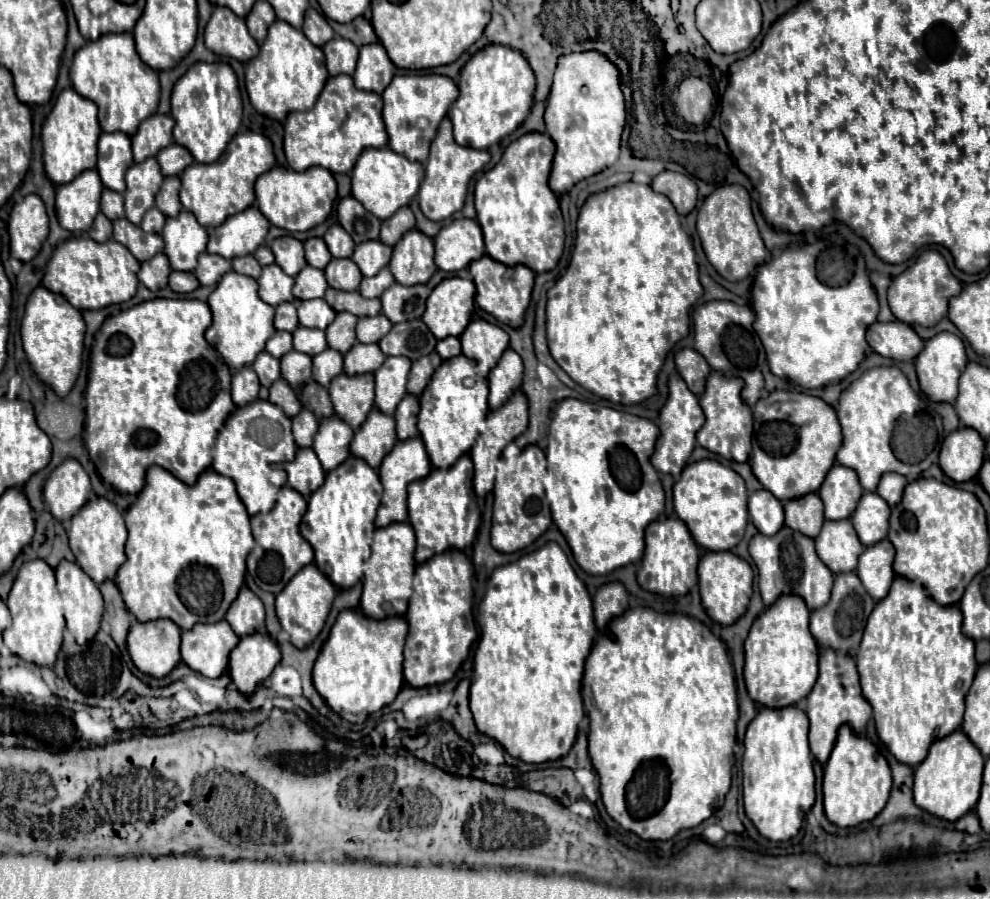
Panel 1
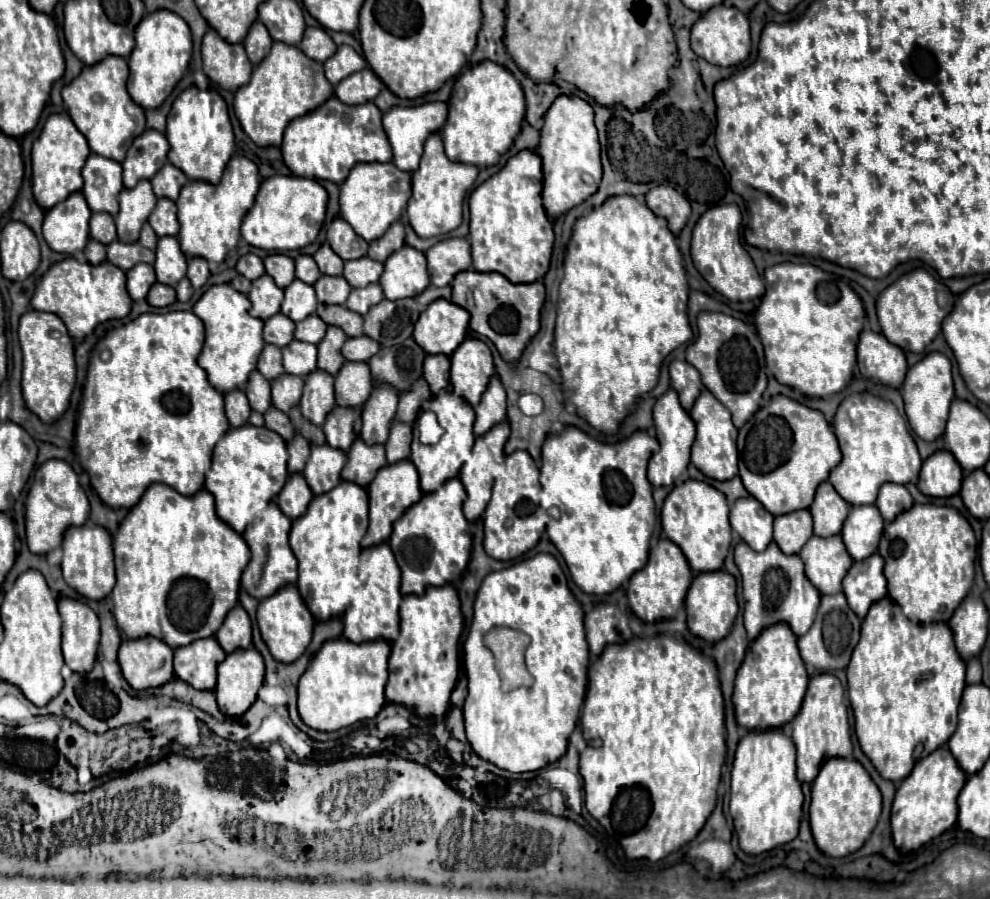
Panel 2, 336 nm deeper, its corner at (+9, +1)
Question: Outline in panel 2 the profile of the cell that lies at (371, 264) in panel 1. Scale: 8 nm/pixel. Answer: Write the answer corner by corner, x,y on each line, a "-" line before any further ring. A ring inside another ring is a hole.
362,256
356,260
346,260
342,276
350,282
352,288
362,288
372,282
378,282
378,278
382,276
382,270
384,270
382,262

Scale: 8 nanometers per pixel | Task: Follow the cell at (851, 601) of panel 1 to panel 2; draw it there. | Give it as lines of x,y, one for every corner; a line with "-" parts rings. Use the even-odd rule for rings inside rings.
842,592
836,596
822,596
814,626
804,636
798,638
802,660
824,672
846,668
850,662
850,654
854,650
854,638
858,644
858,634
860,634
860,618
854,614
854,610
850,610
846,596

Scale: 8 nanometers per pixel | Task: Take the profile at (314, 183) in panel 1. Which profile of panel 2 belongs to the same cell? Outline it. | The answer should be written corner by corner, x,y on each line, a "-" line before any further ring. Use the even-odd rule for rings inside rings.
274,176
260,184
254,206
242,220
242,238
264,250
298,250
316,240
326,216
328,192
312,178

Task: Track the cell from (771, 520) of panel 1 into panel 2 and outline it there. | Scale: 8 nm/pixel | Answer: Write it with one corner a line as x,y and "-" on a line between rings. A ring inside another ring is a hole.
752,496
740,498
730,508
730,524
740,538
754,550
762,552
772,542
774,516

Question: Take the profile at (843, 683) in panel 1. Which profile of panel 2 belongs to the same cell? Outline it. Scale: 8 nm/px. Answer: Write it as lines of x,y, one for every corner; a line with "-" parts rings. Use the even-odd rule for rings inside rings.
828,672
812,676
808,684
808,692
804,696
802,708
792,720
792,740
798,752
798,780
812,782
818,776
820,766
834,756
852,756
852,740
850,740
850,724
848,724
848,706
844,696
842,682

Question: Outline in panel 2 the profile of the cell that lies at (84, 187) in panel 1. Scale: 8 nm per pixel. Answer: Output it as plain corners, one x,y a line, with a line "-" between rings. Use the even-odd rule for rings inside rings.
82,192
70,194
66,200
46,210
42,226
44,240
54,252
74,254
76,250
82,250
90,238
90,216
92,210

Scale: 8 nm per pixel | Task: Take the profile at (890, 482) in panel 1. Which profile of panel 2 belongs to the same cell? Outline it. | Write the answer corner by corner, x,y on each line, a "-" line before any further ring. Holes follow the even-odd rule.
886,482
880,486
876,506
886,522
894,520
902,510
908,510
912,504
914,504
914,500
912,500
910,492
906,490
906,486
898,486
892,482

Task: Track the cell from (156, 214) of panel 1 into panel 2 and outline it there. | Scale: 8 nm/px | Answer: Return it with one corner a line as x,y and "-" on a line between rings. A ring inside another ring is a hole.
144,222
144,226
142,226
142,232
140,232
140,240
138,240
142,246
146,246
146,248
150,248
150,250
154,250
156,248
156,242
158,242
158,236
156,236
156,232
152,230
152,226
148,224
148,222

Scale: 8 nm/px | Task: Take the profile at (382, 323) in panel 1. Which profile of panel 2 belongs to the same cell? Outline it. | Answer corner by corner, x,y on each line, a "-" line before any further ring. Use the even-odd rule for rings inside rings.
358,336
358,338
348,338
342,346
342,354
346,360
352,362
366,362
370,360
376,352
380,350
380,344
372,340
370,336

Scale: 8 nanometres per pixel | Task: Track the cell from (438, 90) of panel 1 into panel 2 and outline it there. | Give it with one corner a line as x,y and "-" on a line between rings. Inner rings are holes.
424,102
424,104
418,104
418,106
392,106
388,112
384,112
382,126
384,126
384,132
390,140
392,152
394,152
392,162
400,170
414,172
418,168
418,162
422,158
424,140
444,126
446,114
448,114
446,102

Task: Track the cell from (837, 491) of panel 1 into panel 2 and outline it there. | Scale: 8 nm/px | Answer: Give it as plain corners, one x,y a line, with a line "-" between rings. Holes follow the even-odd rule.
826,480
818,486
816,498
808,510
814,518
814,534
826,538
826,536
840,534
842,522
846,520
850,504

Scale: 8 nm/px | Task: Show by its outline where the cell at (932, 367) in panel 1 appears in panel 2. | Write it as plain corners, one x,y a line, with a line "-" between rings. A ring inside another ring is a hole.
940,352
926,354
918,364
914,364
908,370
904,384
900,386
900,392
904,398
906,418
912,426
912,430
924,440
936,440
938,436
942,436
944,426
946,426
946,418
948,418
948,408
950,408
950,402
954,398
950,360

